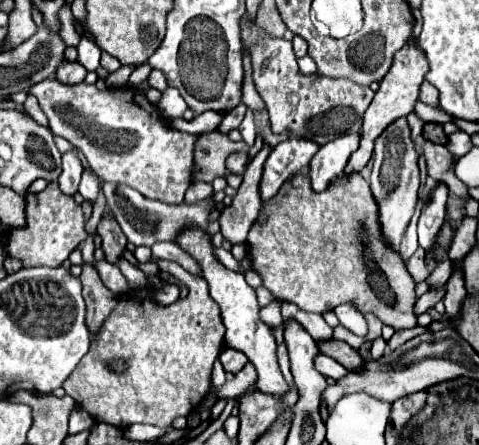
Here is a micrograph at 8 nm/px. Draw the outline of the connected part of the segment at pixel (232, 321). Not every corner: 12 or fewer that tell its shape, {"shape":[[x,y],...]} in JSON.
{"shape":[[185,227],[175,243],[199,263],[221,309],[227,345],[255,365],[257,389],[283,395],[277,345],[253,287],[215,257],[211,235]]}

